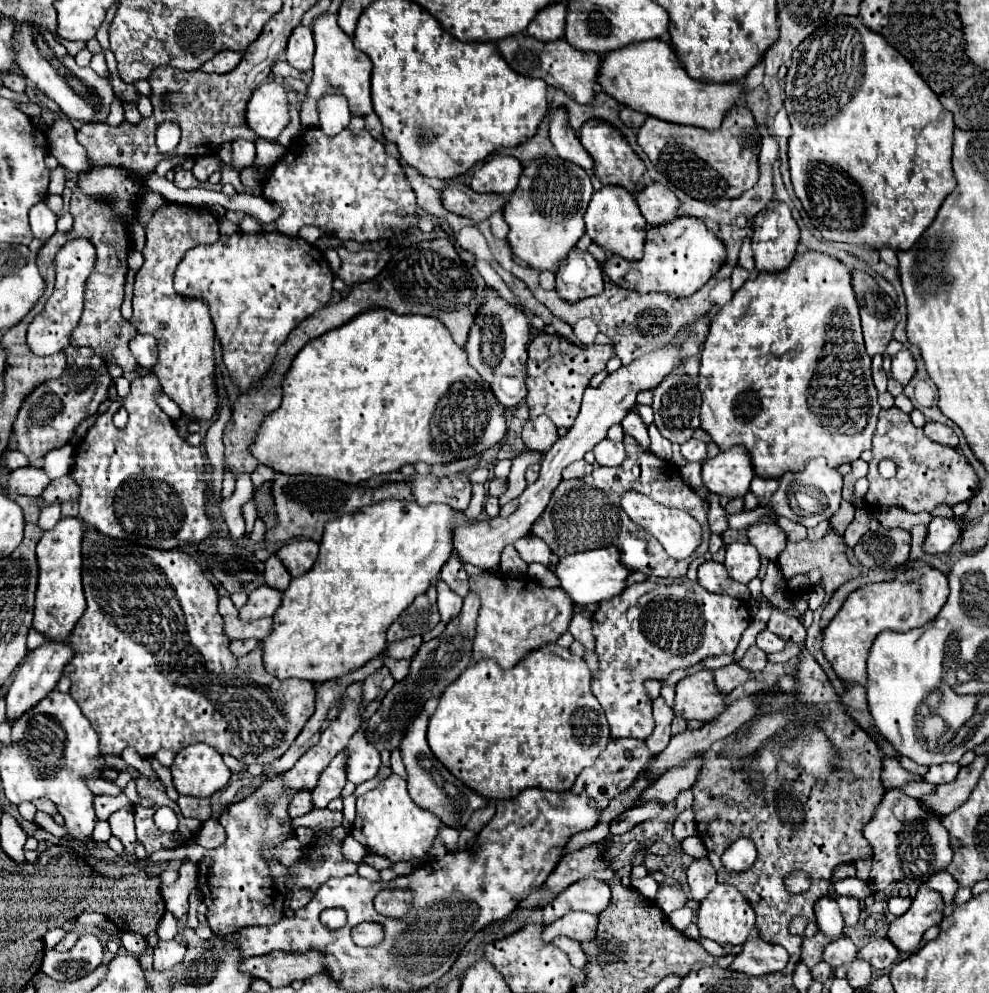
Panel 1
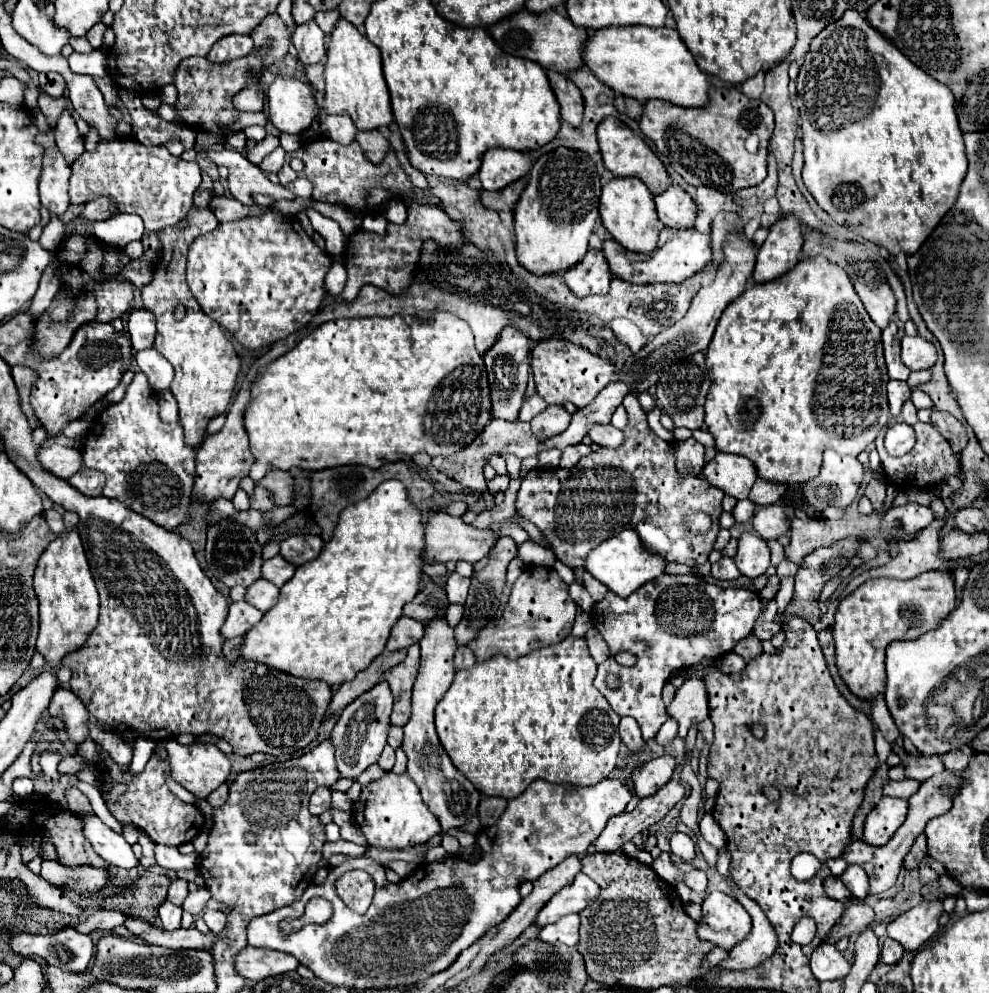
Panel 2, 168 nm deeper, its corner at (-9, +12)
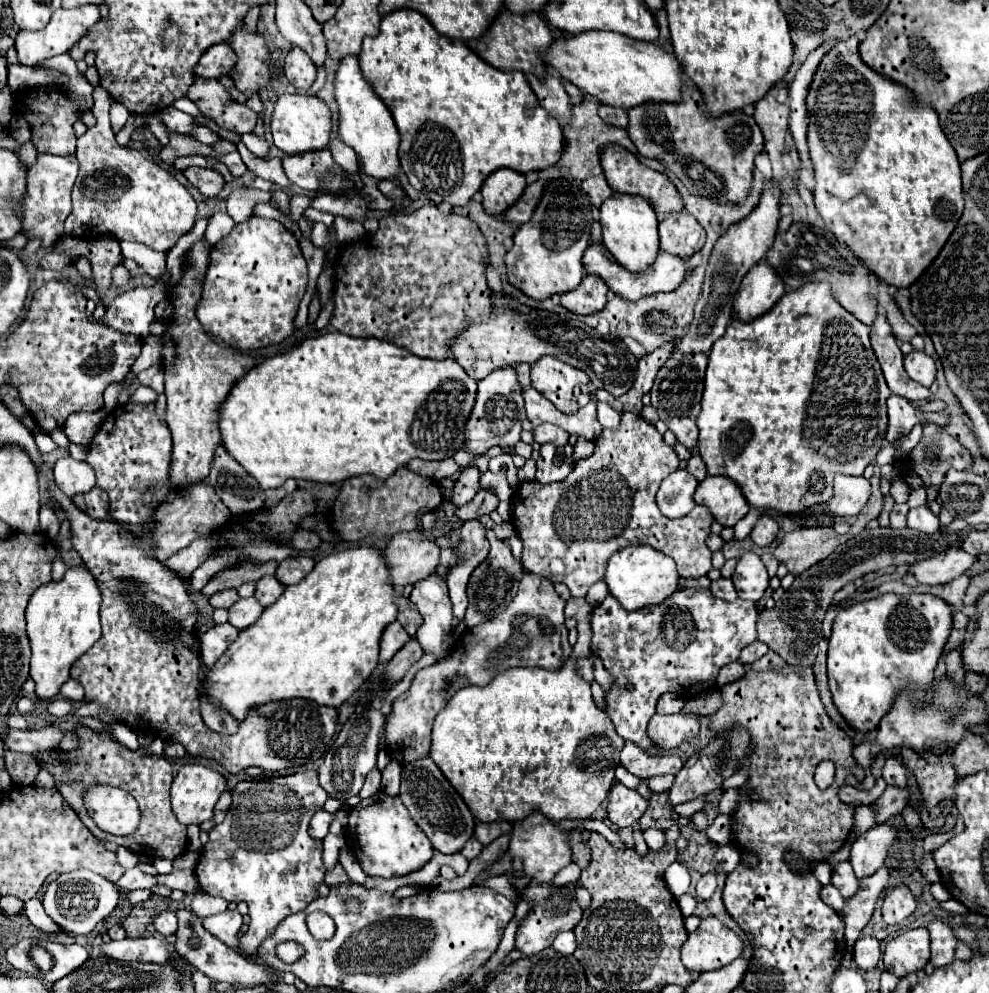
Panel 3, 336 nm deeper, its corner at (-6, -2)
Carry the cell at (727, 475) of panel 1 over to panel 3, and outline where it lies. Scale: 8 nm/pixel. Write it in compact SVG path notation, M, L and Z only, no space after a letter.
M707 477L701 481L693 501L707 507L713 519L723 527L735 527L735 523L749 513L749 505L743 499L743 493L727 477Z

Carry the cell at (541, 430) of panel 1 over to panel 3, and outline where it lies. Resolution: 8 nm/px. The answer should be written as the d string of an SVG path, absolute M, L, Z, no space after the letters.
M541 423L539 427L535 427L533 435L535 435L535 441L539 445L543 445L543 443L555 443L559 449L563 449L567 445L567 441L569 441L567 431L563 431L561 427L555 427L553 423Z

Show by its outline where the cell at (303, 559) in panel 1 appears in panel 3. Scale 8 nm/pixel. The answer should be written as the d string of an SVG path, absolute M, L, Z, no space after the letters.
M303 555L289 557L289 559L279 563L279 567L275 571L275 577L283 585L295 585L313 569L313 565L315 565L315 561L311 557L303 557Z

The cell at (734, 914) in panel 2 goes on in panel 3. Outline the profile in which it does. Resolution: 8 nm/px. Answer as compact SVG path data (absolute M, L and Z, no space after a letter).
M705 917L683 943L681 961L689 971L705 973L731 963L741 951L743 941L737 933L727 929L717 917Z

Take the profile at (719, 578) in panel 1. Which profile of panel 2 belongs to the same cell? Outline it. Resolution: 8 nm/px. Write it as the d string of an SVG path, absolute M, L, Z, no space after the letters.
M722 557L718 563L712 563L712 577L724 579L724 581L734 581L740 577L740 571L730 557Z

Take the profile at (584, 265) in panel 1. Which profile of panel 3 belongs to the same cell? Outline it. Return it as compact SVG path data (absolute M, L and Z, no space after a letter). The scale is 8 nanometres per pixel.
M585 275L577 289L561 295L561 305L577 315L593 315L605 307L607 291L609 289L603 279L595 275Z

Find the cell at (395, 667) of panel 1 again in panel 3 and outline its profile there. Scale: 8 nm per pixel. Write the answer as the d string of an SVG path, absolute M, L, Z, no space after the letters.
M525 573L515 601L511 601L503 613L487 623L481 623L479 627L467 629L443 663L421 669L411 687L395 699L385 729L389 757L401 765L407 765L415 759L423 759L423 755L429 755L435 715L445 707L455 691L467 685L483 687L511 667L541 667L551 671L561 669L573 651L567 641L563 609L565 601L557 595L551 581Z

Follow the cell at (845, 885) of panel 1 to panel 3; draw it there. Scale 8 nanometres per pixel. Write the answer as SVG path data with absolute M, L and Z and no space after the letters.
M819 863L819 865L813 865L813 875L817 877L817 881L821 885L827 885L831 883L831 867L827 863Z

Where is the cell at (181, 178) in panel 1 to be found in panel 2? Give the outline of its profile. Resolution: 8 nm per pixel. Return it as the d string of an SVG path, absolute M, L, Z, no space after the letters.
M100 139L98 147L94 151L82 153L72 163L72 175L70 175L70 203L82 205L94 195L110 195L118 201L120 213L136 213L144 219L144 225L148 231L158 231L164 225L174 225L176 221L182 221L192 205L192 195L200 185L202 171L196 161L184 161L182 157L174 157L166 147L146 147L138 143L136 139Z

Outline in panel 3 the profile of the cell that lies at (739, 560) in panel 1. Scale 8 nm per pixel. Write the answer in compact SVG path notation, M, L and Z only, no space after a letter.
M753 551L743 553L743 557L737 563L735 575L733 575L733 583L735 583L739 599L757 603L763 597L763 593L769 585L769 577L767 577L767 569L761 563L757 553L753 553Z

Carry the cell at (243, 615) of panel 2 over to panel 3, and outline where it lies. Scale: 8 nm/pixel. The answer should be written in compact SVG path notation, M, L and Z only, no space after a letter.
M229 623L211 627L207 633L203 633L201 637L201 663L205 667L213 667L215 661L227 651L229 643L235 641L239 635L239 631L235 627L231 627Z

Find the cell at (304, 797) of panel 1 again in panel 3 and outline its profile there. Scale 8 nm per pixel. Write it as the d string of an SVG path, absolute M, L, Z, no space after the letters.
M319 809L319 811L315 813L315 817L311 819L311 825L309 825L309 835L311 835L313 839L323 841L323 837L329 833L331 819L333 819L333 815L331 815L331 813L327 813L327 811Z

